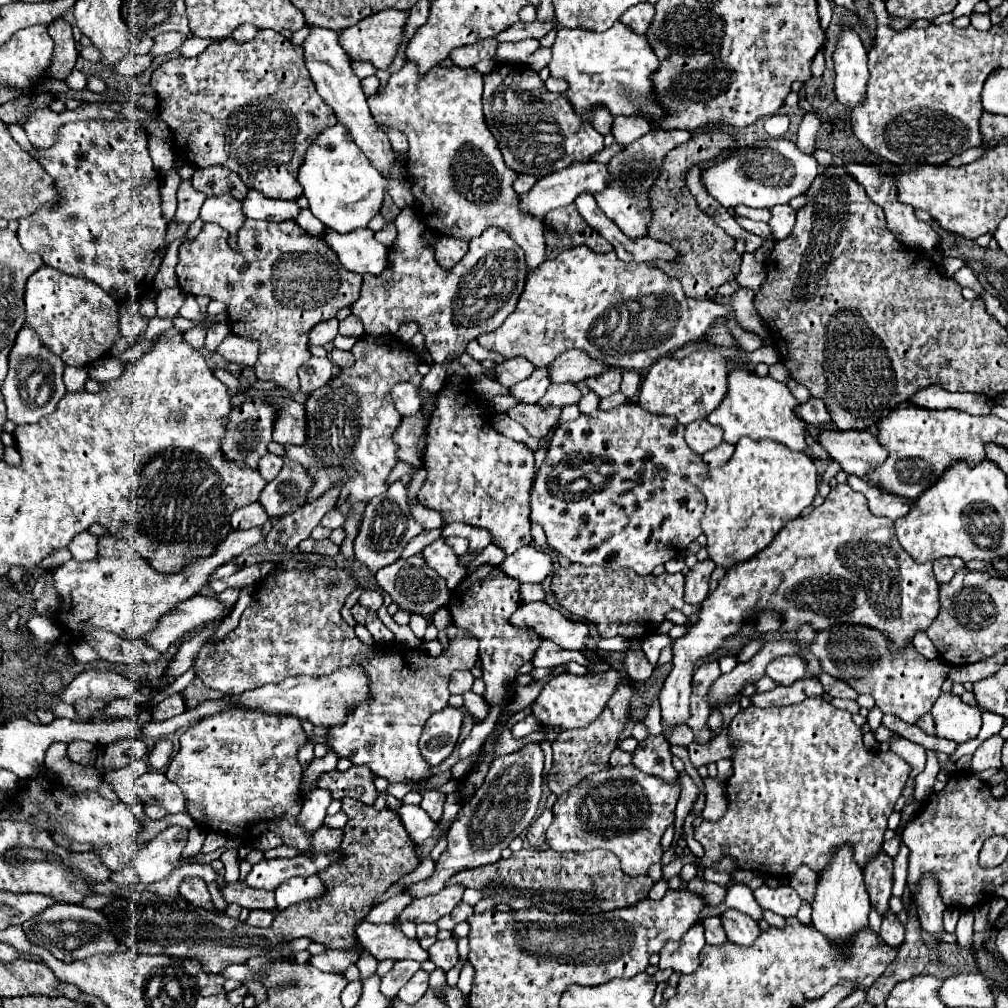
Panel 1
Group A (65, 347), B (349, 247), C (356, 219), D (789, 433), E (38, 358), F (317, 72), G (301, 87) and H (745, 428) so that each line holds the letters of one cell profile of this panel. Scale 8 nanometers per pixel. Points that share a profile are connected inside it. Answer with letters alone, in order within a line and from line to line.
A
B
C
D H
E
F
G

